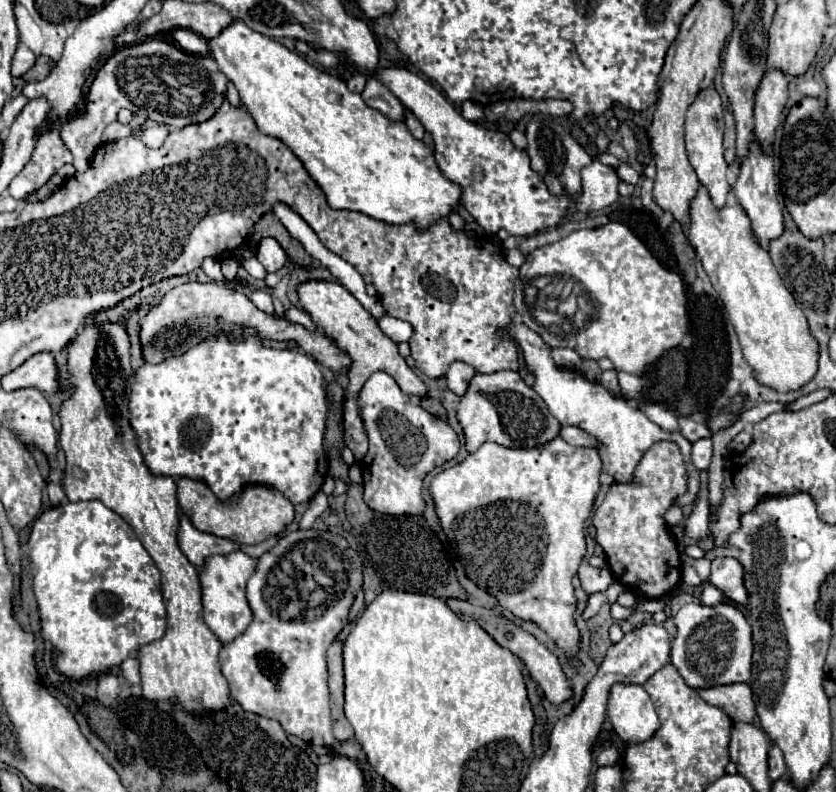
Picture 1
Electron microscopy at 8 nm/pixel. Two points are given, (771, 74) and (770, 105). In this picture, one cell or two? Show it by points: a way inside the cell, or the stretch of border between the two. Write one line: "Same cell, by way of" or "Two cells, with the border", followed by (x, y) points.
Same cell, by way of (769, 104)

